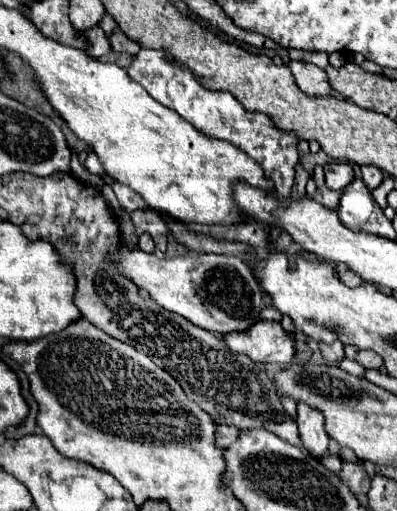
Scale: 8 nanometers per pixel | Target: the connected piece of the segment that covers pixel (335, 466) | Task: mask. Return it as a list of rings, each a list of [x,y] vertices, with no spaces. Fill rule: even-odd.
[[[326,452],[326,454],[320,458],[320,462],[322,462],[328,470],[332,470],[332,472],[340,472],[340,468],[342,468],[342,458],[336,456],[336,454],[330,454],[330,452]]]

